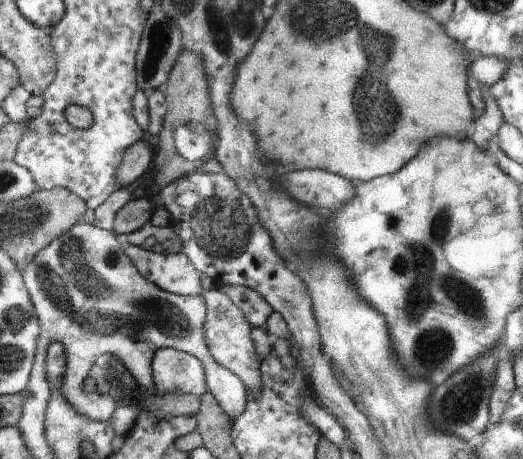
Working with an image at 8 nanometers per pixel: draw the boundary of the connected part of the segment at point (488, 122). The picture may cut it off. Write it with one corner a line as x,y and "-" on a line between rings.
481,83
480,86
484,99
484,112
475,118
475,132
471,139
475,145
487,151
488,141
498,135
504,119
496,99
491,95
490,86

